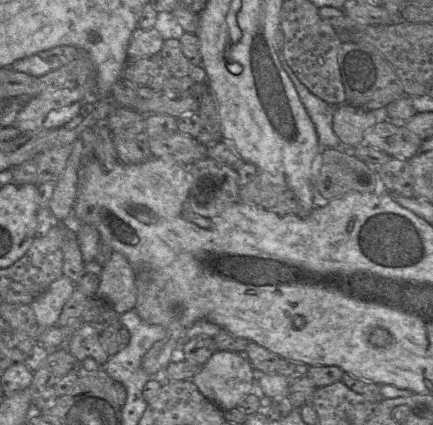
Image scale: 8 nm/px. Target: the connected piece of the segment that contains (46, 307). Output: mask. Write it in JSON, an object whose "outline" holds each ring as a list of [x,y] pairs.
{"outline":[[[62,275],[35,298],[30,306],[39,328],[57,324],[60,313],[75,288],[76,284],[69,277]]]}

